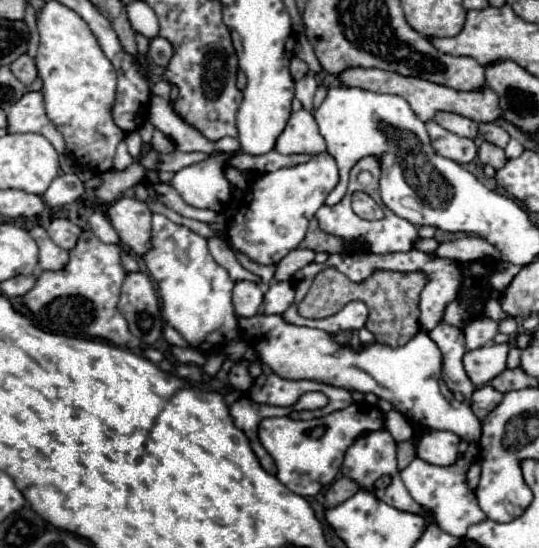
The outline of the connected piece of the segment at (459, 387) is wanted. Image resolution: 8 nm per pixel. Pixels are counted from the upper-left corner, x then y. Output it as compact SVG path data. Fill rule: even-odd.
M442 322L438 324L438 328L432 328L428 336L438 344L442 352L442 378L446 386L452 392L462 392L464 398L470 400L470 394L474 392L474 384L470 382L462 366L462 356L466 352L462 328Z

